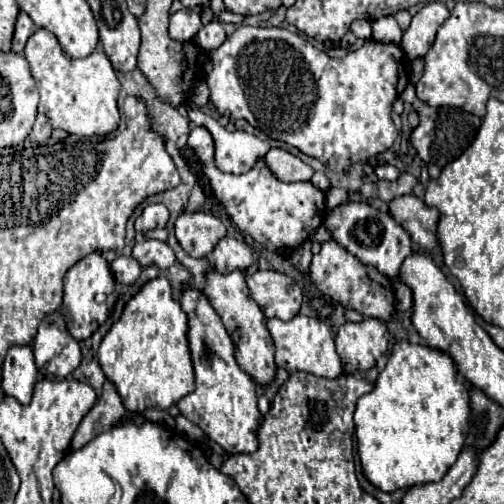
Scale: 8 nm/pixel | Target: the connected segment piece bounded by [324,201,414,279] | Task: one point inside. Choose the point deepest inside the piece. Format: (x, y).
(373, 236)

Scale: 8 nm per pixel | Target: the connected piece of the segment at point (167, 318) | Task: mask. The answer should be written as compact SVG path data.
M166 277L148 281L124 307L122 317L102 339L98 363L110 379L128 411L170 409L194 389L194 369L188 353L188 317L172 299Z

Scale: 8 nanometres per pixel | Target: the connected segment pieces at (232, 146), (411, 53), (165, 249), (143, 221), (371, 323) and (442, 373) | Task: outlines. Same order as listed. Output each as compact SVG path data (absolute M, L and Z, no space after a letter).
M186 101L186 111L192 123L206 127L216 145L216 167L224 173L246 173L256 163L256 157L264 157L270 149L268 141L244 131L226 131L216 119L202 113L192 101Z
M434 1L424 5L414 17L410 27L402 35L402 47L410 59L422 57L428 53L436 39L438 27L450 17L450 11L442 1Z
M140 239L134 249L132 249L132 257L142 265L156 265L158 269L168 269L176 263L174 251L168 247L168 243L164 241L156 241L156 239Z
M162 203L148 205L142 211L142 215L136 219L136 231L146 233L146 231L156 229L156 227L166 227L166 223L168 223L168 209L166 209L166 205L162 205Z
M364 319L362 323L344 323L336 333L336 351L344 371L366 371L388 349L388 329L380 319Z
M396 341L386 367L378 375L372 393L362 395L356 405L356 441L358 455L366 479L382 491L408 489L412 485L440 481L458 459L470 421L470 395L464 381L458 377L454 359L426 345L412 345L410 341Z

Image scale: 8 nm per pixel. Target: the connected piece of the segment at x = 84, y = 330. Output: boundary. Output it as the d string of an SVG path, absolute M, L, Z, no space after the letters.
M99 253L80 259L64 277L64 303L62 303L62 317L66 321L66 327L70 335L76 341L84 341L92 337L92 333L106 323L106 319L112 315L114 303L120 297L120 286L114 280L110 269L110 263Z

